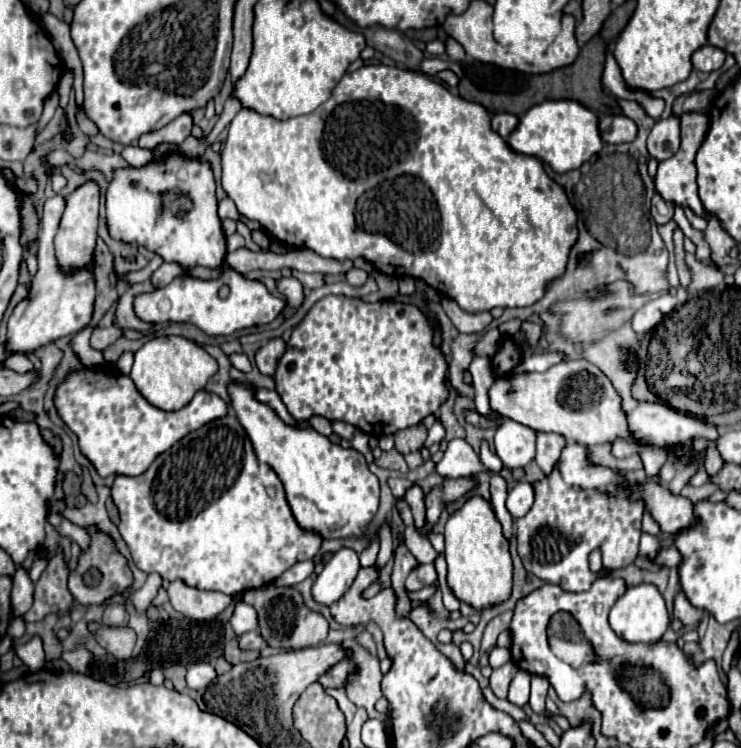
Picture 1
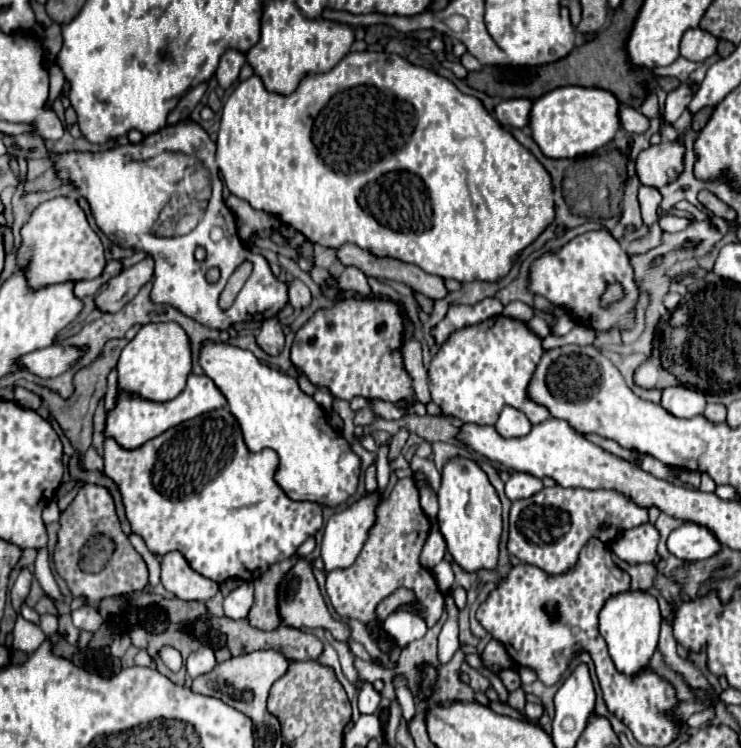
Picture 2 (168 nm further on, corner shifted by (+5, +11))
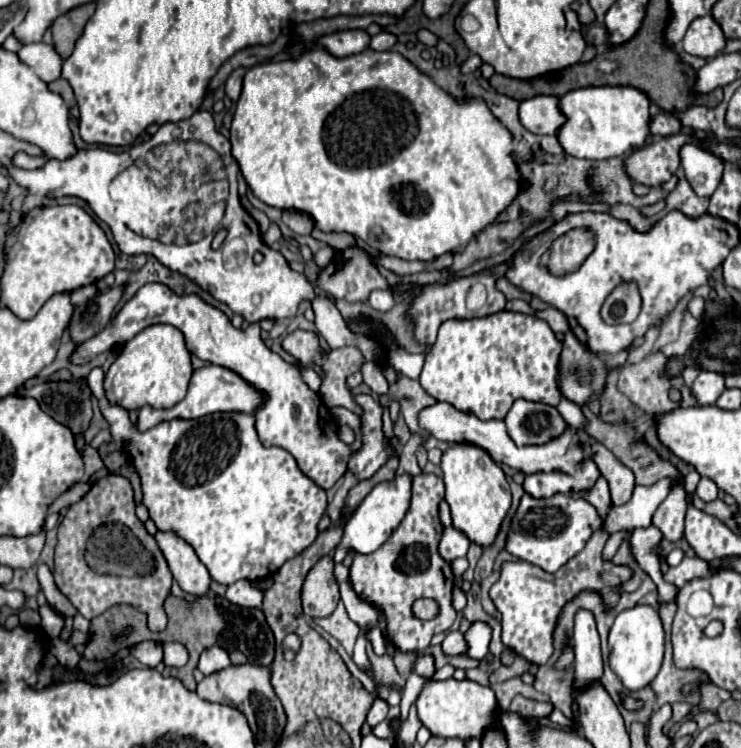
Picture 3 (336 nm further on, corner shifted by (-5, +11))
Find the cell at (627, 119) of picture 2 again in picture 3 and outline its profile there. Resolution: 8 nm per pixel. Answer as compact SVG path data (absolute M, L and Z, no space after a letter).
M652 112L652 134L662 134L662 136L670 136L670 134L678 134L682 130L682 122L674 116L674 114L658 114Z

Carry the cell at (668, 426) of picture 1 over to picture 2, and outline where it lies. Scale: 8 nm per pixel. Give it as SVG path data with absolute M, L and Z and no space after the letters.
M688 386L664 388L660 404L666 412L670 412L676 418L694 418L704 414L704 408L706 408L704 394Z

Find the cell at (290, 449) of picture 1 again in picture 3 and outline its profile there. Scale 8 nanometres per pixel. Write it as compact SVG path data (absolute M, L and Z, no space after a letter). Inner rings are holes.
M160 282L144 284L120 308L120 312L110 320L110 324L100 334L88 340L84 348L76 348L72 362L82 364L100 352L108 352L116 346L122 346L152 324L176 326L178 330L182 330L186 338L186 348L200 360L230 368L244 380L248 380L254 388L262 390L266 394L266 402L254 412L260 442L264 446L280 446L288 450L296 458L300 470L308 478L312 478L320 488L328 490L338 482L338 478L348 468L348 456L352 454L352 450L336 436L332 418L328 416L326 406L322 406L322 402L318 400L320 396L306 386L296 366L284 362L262 342L258 324L250 324L246 330L234 328L230 318L222 310L214 308L212 304L206 304L198 294L178 296L166 284ZM290 434L296 436L290 440Z

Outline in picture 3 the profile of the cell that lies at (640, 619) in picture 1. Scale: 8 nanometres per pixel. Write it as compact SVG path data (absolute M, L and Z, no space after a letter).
M634 606L630 610L620 612L610 628L608 648L610 668L626 686L626 690L636 692L646 688L656 678L664 654L664 628L658 612L652 606Z

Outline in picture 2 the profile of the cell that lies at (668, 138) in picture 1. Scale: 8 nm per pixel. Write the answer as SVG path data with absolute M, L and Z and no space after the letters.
M682 84L678 90L670 92L666 98L666 104L664 104L664 114L662 114L664 122L674 124L680 118L680 114L686 110L690 100L692 100L692 92L686 84Z

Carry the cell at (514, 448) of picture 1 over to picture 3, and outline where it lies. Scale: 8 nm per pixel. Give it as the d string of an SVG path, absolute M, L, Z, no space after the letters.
M516 400L504 418L506 432L516 446L546 444L564 434L568 428L566 420L554 406L544 402Z

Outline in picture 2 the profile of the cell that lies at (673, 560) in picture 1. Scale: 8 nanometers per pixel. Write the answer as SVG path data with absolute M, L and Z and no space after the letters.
M684 522L680 528L676 528L668 536L666 544L670 554L684 562L706 560L720 550L720 542L716 540L716 536L708 528L702 528L692 522Z

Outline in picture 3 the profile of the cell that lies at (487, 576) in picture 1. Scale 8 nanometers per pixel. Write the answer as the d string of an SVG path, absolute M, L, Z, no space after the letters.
M470 442L450 444L442 454L440 468L444 472L446 484L446 502L452 510L454 528L462 530L472 542L480 546L490 546L500 530L500 524L510 508L510 488L502 468L490 458L486 450Z

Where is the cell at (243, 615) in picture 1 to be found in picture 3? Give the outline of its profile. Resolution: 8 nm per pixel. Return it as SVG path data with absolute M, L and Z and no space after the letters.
M238 580L228 586L226 598L232 604L240 604L244 608L260 608L262 606L262 592L254 588L248 580Z

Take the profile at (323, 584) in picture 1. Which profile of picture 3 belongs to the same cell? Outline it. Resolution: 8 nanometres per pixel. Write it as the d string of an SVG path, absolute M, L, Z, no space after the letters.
M410 474L396 476L392 482L376 484L372 488L372 492L356 508L356 512L350 516L350 520L346 522L344 536L342 536L342 542L336 548L334 560L342 562L346 558L348 550L354 550L354 552L360 552L360 554L370 554L376 548L380 548L390 538L390 534L398 528L404 514L408 512L410 498L412 498L412 476Z

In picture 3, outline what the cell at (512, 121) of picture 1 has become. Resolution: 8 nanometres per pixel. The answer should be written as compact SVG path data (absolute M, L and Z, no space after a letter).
M534 96L520 104L520 122L536 134L558 134L566 116L558 106L558 96Z

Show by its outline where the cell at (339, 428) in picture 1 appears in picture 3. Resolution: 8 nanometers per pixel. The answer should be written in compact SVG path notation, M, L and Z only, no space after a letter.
M296 364L298 366L298 370L300 370L300 374L302 374L302 380L314 390L314 392L318 392L318 388L320 388L320 376L312 370L312 368L304 368L304 366L300 366L300 364Z

